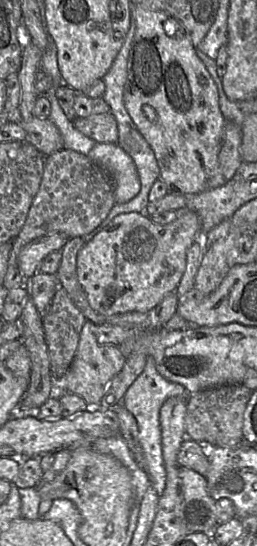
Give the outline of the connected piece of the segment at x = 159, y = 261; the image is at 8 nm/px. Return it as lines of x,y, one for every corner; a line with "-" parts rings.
176,210
175,212
178,212
178,216
176,217
176,219
166,225
159,225
153,223
150,217
147,216
145,213
130,212
119,214
114,217
103,229
96,233
92,239
87,241
81,247
81,249
77,253
76,258
77,279
83,290
85,291
89,305
93,310
106,316
112,316
116,314
134,311
148,313
161,302
161,300
166,294
176,290
176,287
179,284
181,277
185,271
187,249
198,238
200,238
201,222
199,216
191,210

